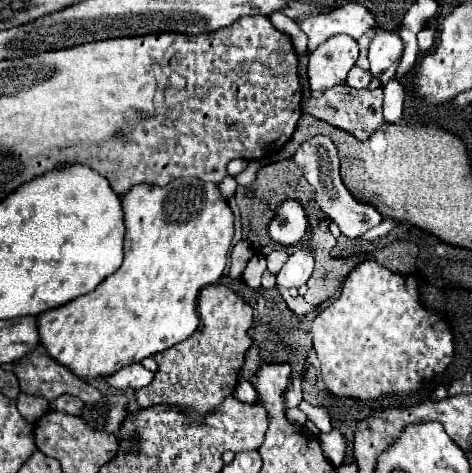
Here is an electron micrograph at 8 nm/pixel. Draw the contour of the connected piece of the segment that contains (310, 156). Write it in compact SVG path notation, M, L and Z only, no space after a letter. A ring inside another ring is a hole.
M313 136L311 140L303 142L299 146L299 150L289 156L289 160L293 160L305 174L307 182L315 188L315 202L317 206L339 224L341 232L347 238L359 238L361 234L365 234L367 230L371 230L373 226L383 222L383 216L377 212L375 206L371 204L363 204L357 198L353 198L353 194L347 190L347 186L343 184L341 176L339 176L339 154L337 154L337 146L329 136Z

